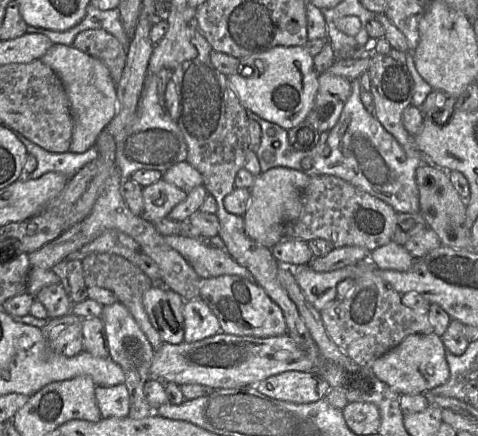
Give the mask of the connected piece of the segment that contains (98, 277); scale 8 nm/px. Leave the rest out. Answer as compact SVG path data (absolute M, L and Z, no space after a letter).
M111 253L90 254L82 260L82 268L87 287L99 287L111 291L116 296L117 301L129 310L153 349L155 351L159 349L163 342L152 326L142 303L145 291L153 287L152 279L129 260Z

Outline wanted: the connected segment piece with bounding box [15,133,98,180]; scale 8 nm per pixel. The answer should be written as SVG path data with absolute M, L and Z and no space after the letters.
M15 133L18 139L25 145L29 154L37 160L36 169L28 174L22 170L20 180L38 179L47 172L59 172L68 179L72 178L83 166L98 157L98 149L95 145L83 153L52 153L44 150L20 133Z

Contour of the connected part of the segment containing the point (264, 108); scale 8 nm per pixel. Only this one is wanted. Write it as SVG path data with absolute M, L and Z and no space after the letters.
M275 46L237 59L239 64L249 67L251 75L243 76L236 73L229 74L226 78L246 110L286 130L306 119L314 105L319 74L314 69L313 56L305 46Z

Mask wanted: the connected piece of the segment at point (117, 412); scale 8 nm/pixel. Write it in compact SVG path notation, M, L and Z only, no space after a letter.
M124 384L96 386L95 398L102 418L124 418L129 413L129 393Z

